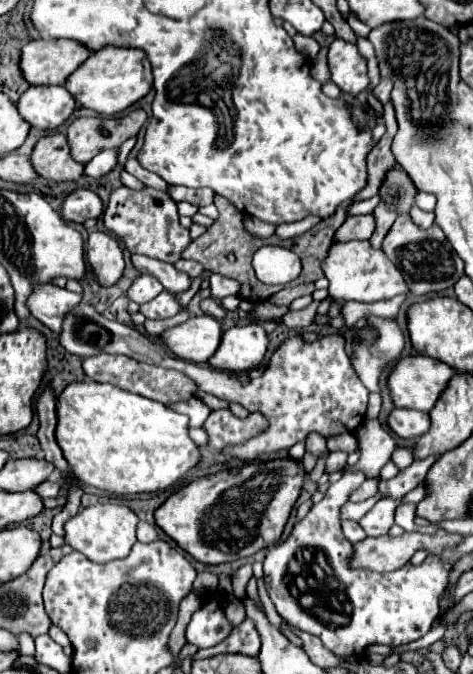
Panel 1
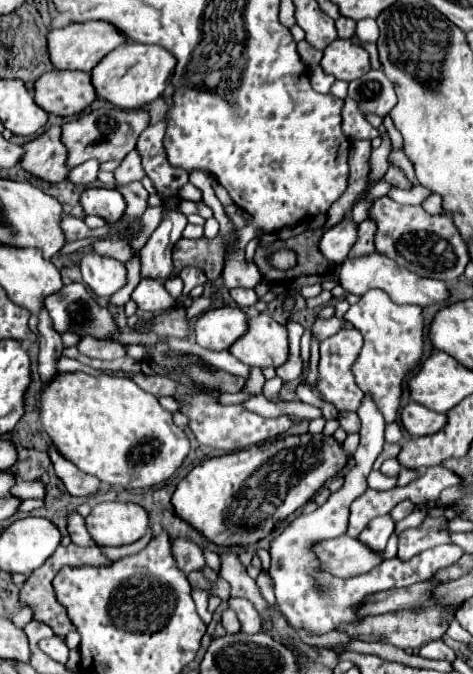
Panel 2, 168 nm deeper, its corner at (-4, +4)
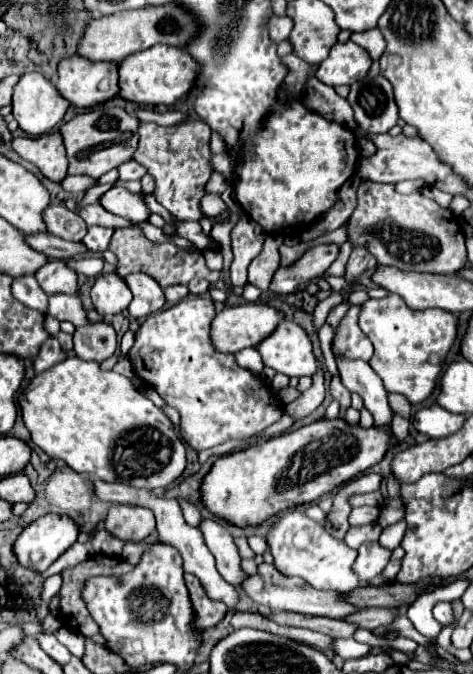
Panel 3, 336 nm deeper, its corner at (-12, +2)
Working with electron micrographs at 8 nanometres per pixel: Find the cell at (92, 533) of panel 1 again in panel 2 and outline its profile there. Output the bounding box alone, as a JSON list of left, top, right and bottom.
[86,502,148,546]

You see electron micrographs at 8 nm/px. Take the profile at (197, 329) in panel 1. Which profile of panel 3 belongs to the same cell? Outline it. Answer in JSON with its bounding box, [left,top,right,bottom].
[210,302,284,354]

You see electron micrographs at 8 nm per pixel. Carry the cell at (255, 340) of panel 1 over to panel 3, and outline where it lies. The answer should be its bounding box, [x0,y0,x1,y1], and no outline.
[256,320,316,376]

